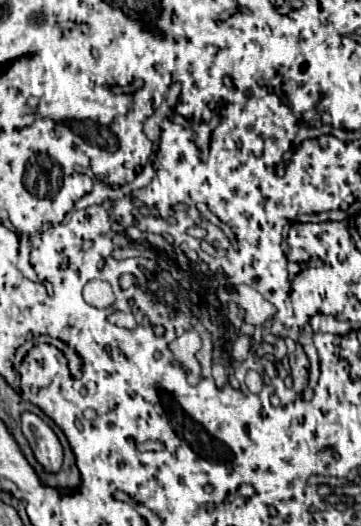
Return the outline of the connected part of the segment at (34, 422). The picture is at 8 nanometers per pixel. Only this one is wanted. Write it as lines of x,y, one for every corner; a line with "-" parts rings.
24,412
22,414
22,432
34,450
36,460
48,470
56,472
62,464
62,446
52,432
52,428
36,414

